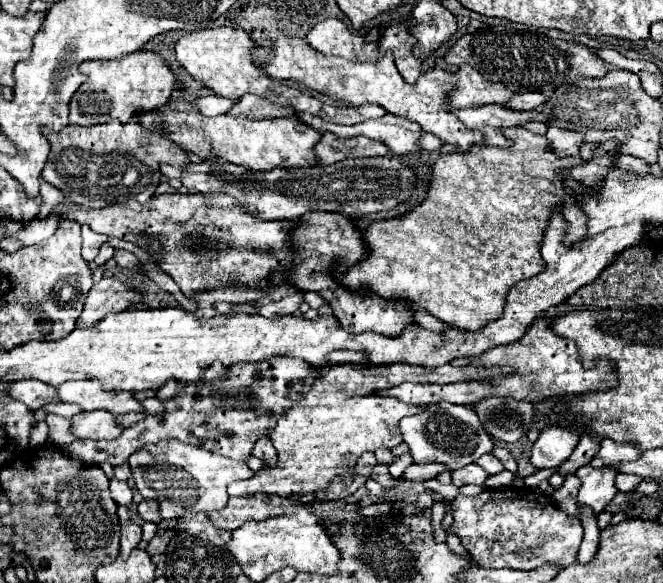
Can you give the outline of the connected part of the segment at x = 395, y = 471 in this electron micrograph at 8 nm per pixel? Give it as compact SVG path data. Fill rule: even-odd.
M404 453L404 455L396 457L396 459L388 466L389 473L393 478L400 478L405 469L412 463L414 463L412 457L410 457L408 453Z

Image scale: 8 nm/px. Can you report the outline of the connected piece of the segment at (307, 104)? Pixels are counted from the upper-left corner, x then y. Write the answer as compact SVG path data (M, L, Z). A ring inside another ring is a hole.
M234 27L204 29L204 31L194 31L194 33L188 33L188 35L180 37L180 41L176 43L176 61L196 81L204 83L216 95L228 97L228 99L242 97L246 93L256 93L256 95L266 97L266 99L272 99L274 103L280 103L280 105L286 105L288 103L296 111L310 111L310 113L314 113L314 115L318 115L318 117L322 117L326 121L350 123L350 125L360 123L360 121L366 121L366 119L376 119L376 117L382 117L386 113L380 105L362 105L362 107L342 107L342 109L336 109L332 103L318 103L316 97L310 97L306 91L302 91L296 85L284 85L284 81L278 81L278 79L268 77L262 71L262 67L256 65L250 59L250 37L242 29L234 29ZM348 109L350 109L350 121L344 121L344 117L348 115Z

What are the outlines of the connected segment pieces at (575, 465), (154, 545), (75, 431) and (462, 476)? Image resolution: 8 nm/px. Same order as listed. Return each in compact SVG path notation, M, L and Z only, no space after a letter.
M590 435L580 437L580 441L578 441L574 453L570 455L568 461L564 461L564 463L558 467L558 473L560 473L562 477L576 473L580 467L584 467L584 463L590 463L590 461L592 461L592 457L596 455L596 451L598 451L598 441L596 441L596 439L592 439Z
M167 530L162 535L156 535L148 547L146 547L146 553L148 555L156 555L156 553L166 553L166 545L170 541L170 537L174 536L174 530Z
M82 411L72 417L70 431L76 439L116 439L122 427L108 411Z
M472 463L468 467L460 467L456 471L452 471L452 483L462 487L462 485L484 485L488 479L488 473L478 465L478 463Z

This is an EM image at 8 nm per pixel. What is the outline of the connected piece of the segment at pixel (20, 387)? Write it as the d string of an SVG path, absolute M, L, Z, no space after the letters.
M22 379L22 381L10 383L8 395L16 401L22 401L32 411L40 409L46 403L56 403L56 387L34 379Z

